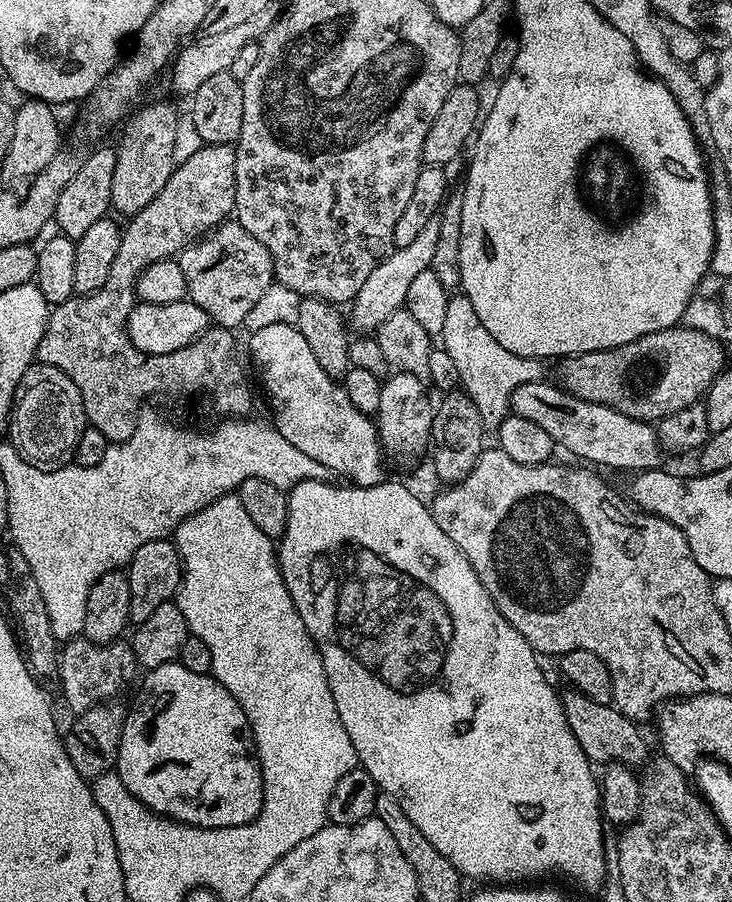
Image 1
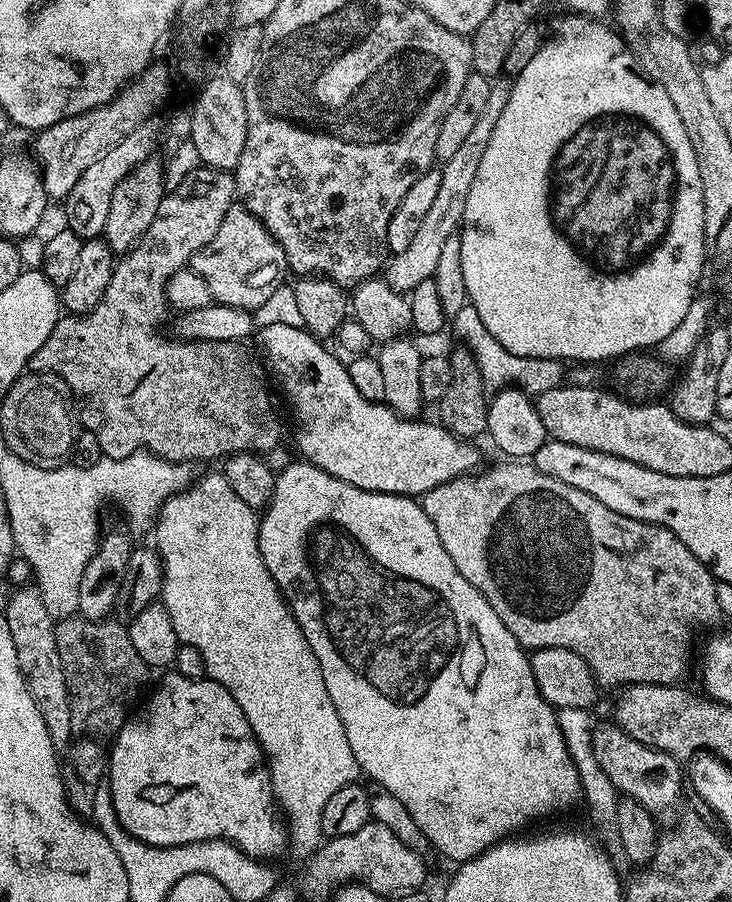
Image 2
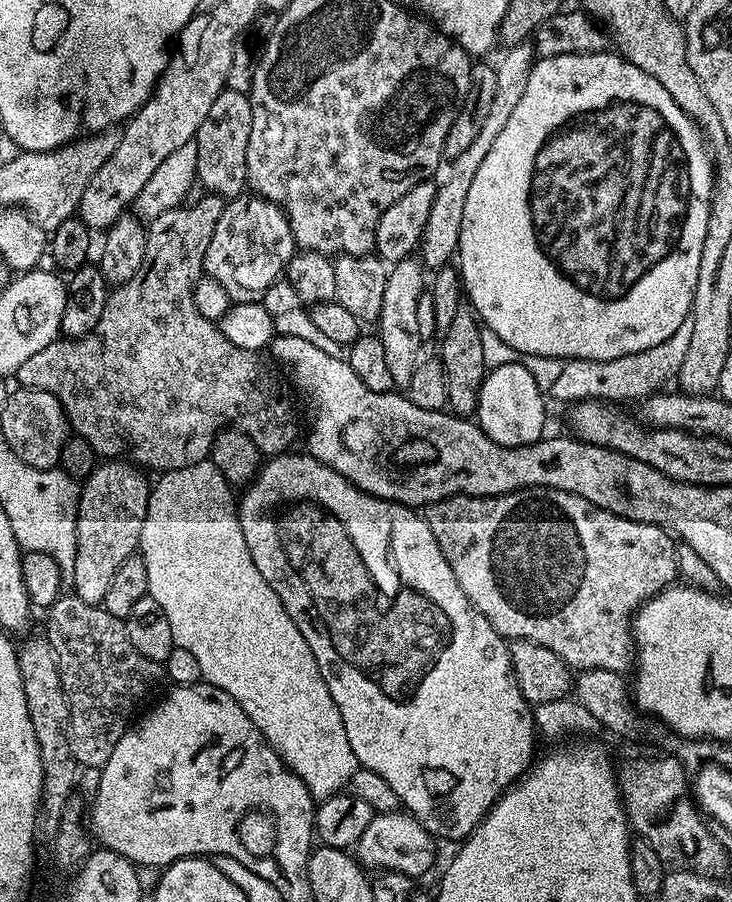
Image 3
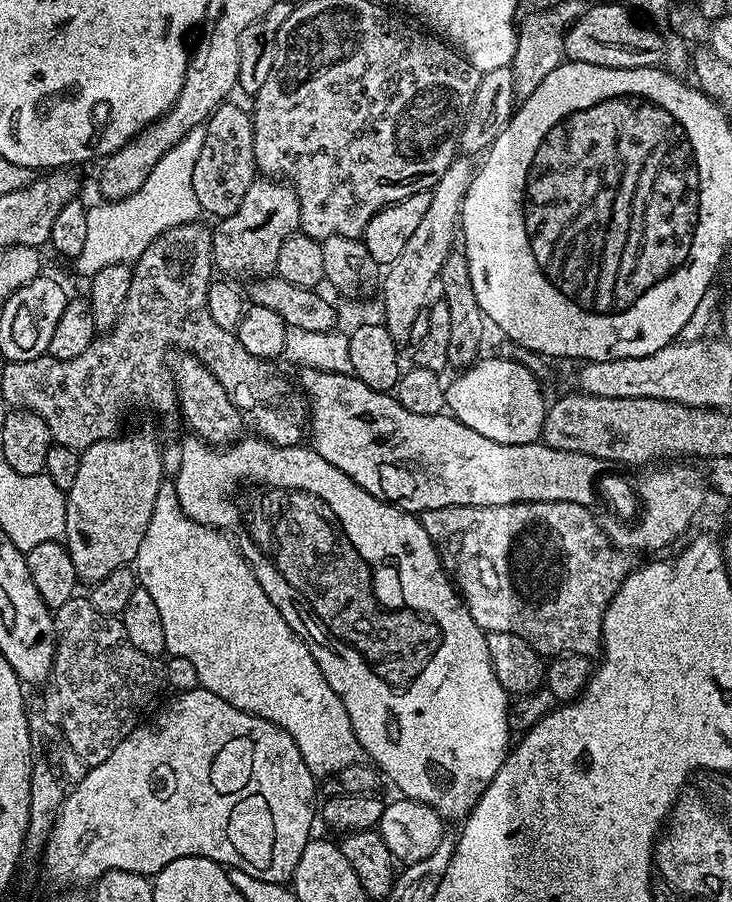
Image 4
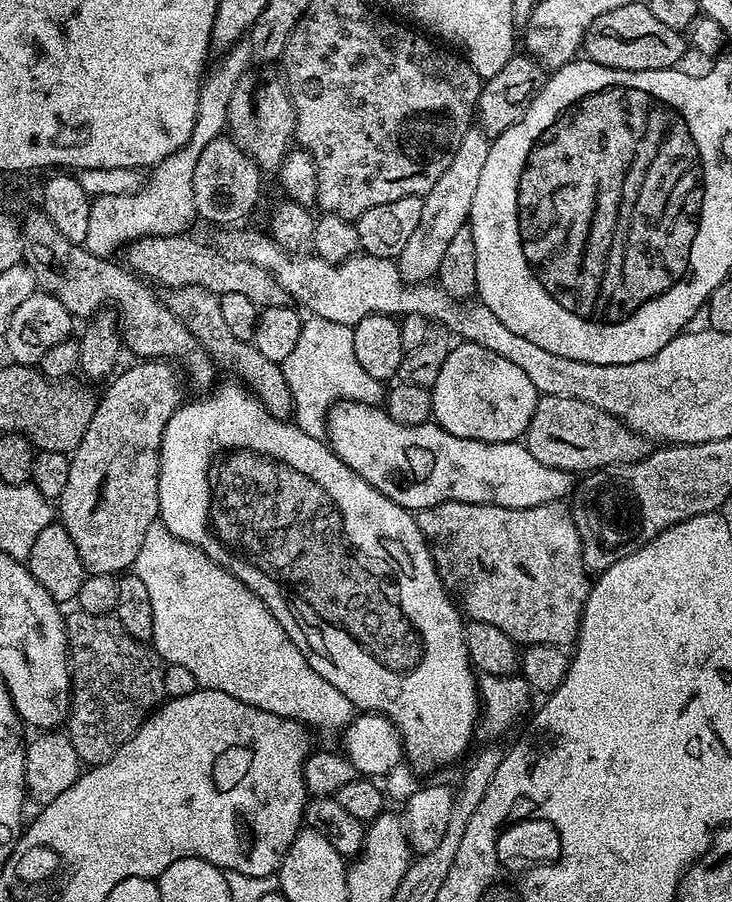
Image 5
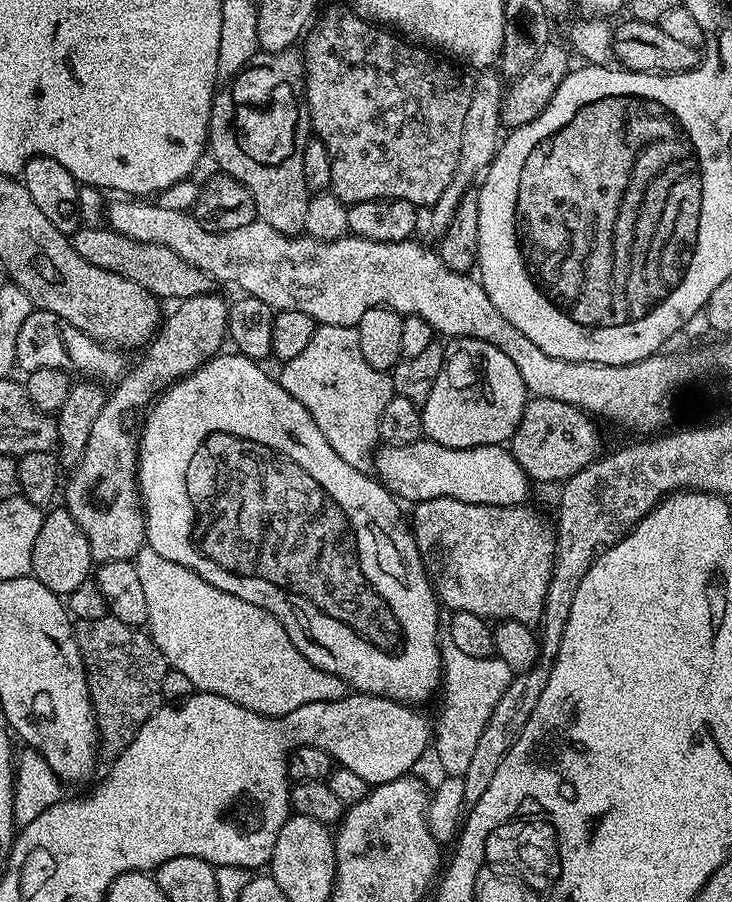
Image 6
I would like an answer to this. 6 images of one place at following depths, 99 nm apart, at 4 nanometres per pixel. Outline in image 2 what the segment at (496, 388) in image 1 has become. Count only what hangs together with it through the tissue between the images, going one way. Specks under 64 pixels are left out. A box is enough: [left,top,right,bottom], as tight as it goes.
[452,305,566,396]

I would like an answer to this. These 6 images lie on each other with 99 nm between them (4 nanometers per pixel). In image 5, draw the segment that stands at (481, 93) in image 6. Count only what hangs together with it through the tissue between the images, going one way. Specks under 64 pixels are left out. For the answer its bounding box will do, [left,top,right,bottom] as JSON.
[398,126,490,282]

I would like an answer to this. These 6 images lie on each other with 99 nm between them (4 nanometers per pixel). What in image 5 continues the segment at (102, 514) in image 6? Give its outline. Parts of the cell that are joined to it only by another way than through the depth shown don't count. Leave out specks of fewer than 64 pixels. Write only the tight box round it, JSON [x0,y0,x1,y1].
[58,360,182,576]

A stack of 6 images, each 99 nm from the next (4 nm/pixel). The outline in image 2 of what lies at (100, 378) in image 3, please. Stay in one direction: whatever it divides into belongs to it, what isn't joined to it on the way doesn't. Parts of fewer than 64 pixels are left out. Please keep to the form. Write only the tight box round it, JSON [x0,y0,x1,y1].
[31,166,281,462]

